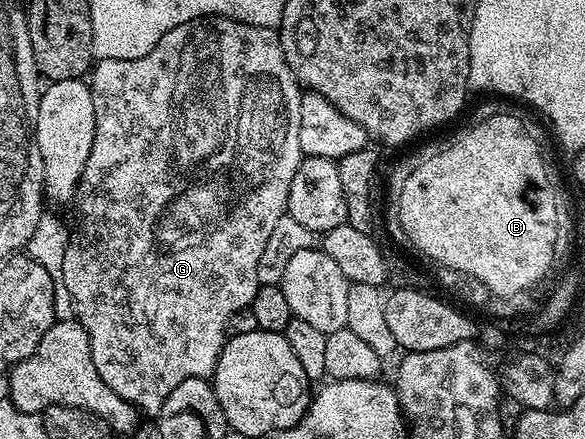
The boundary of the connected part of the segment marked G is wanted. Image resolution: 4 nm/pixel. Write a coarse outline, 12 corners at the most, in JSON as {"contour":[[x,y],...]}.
{"contour":[[279,33],[89,73],[61,282],[105,386],[214,373],[304,158]]}

